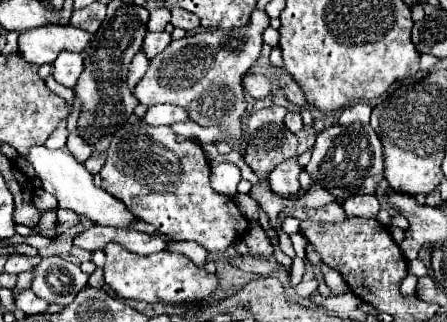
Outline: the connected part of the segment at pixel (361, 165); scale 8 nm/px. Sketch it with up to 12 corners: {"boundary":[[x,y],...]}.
{"boundary":[[360,122],[318,134],[306,170],[338,202],[372,194],[384,146]]}

